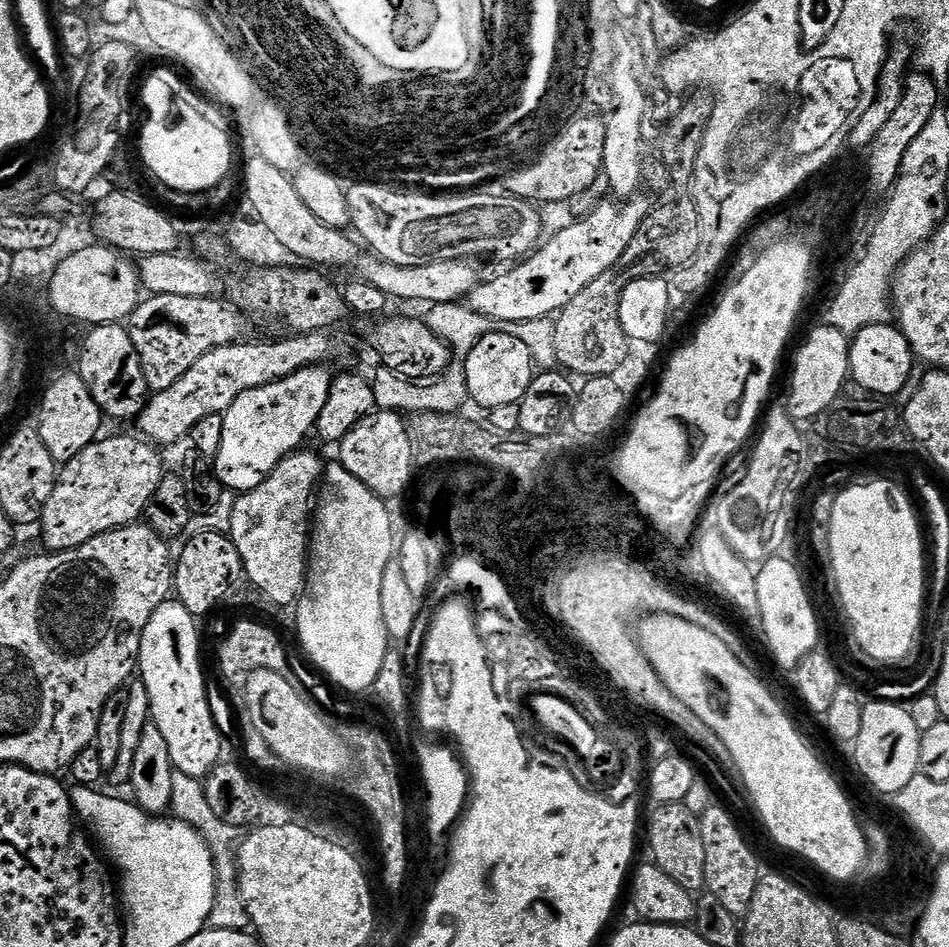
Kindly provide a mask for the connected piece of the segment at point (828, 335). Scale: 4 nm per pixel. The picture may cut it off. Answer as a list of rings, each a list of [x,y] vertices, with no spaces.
[[[819,326],[808,336],[808,341],[796,352],[796,365],[792,368],[792,389],[788,392],[786,407],[793,420],[815,421],[832,404],[841,399],[840,391],[850,380],[848,371],[849,337],[837,328]]]

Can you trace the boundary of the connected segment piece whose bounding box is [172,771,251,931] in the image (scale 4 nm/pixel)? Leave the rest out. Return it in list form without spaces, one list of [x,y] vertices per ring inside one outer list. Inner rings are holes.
[[[176,771],[172,803],[175,819],[186,822],[191,828],[198,830],[202,839],[210,846],[214,858],[216,893],[214,894],[214,910],[210,910],[207,927],[209,929],[217,928],[218,930],[245,931],[251,925],[251,918],[246,910],[246,902],[242,902],[240,871],[236,865],[238,830],[234,826],[222,822],[222,818],[218,818],[218,814],[214,814],[210,802],[206,802],[203,779],[187,776]]]

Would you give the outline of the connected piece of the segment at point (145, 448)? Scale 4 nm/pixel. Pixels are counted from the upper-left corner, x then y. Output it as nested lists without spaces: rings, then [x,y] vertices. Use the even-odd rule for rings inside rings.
[[[139,435],[133,436],[106,436],[98,438],[90,446],[76,454],[74,458],[63,463],[57,473],[57,480],[38,525],[42,530],[42,538],[47,551],[65,552],[74,549],[84,542],[97,537],[98,534],[109,532],[112,528],[124,528],[128,524],[137,523],[138,518],[143,517],[148,511],[148,503],[158,490],[158,482],[166,474],[166,468],[160,461],[160,456],[149,441]]]

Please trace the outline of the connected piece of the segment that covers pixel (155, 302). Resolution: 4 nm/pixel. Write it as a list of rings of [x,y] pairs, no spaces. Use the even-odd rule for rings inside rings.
[[[175,294],[149,295],[136,305],[136,309],[126,321],[126,327],[134,342],[134,350],[138,350],[142,374],[146,374],[149,389],[153,393],[158,393],[174,386],[174,382],[178,382],[178,378],[182,378],[182,374],[186,374],[186,370],[190,370],[190,366],[194,366],[194,362],[198,362],[198,358],[202,358],[210,350],[237,343],[243,337],[240,335],[244,332],[244,320],[245,313],[224,298],[181,298]]]

